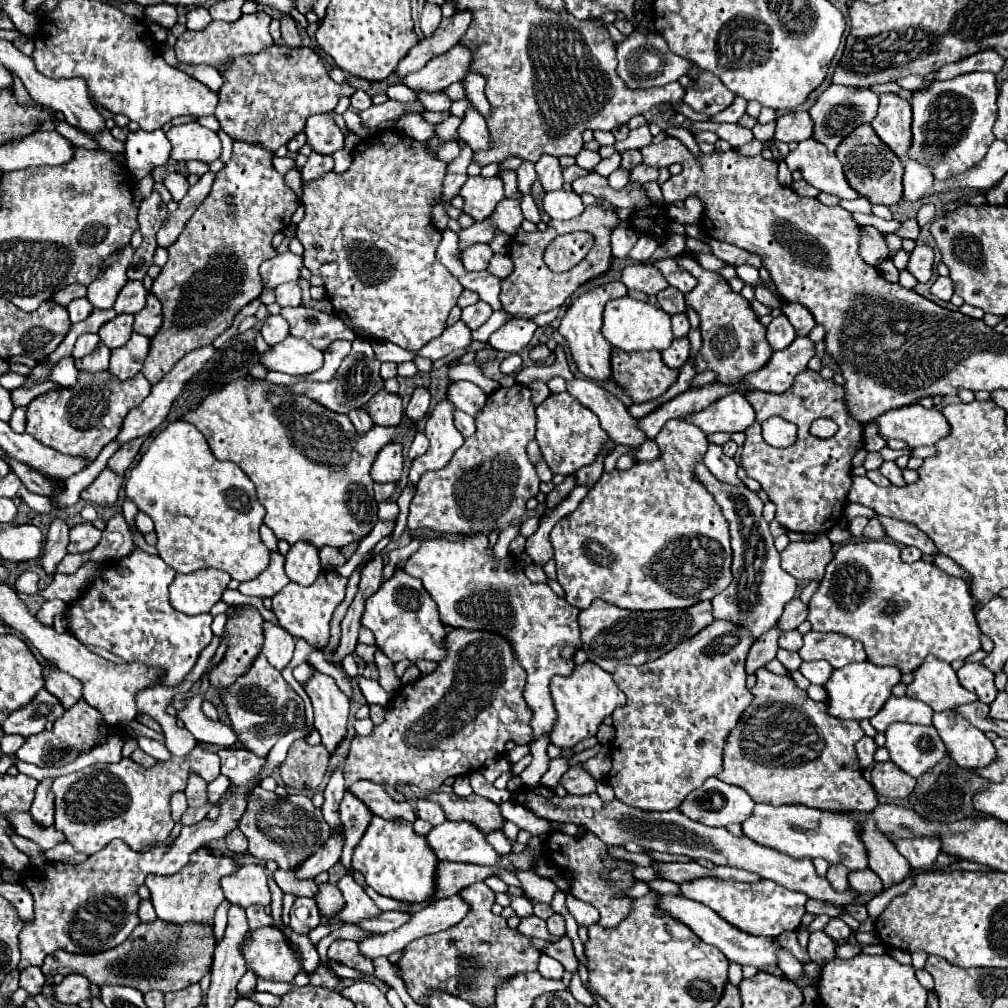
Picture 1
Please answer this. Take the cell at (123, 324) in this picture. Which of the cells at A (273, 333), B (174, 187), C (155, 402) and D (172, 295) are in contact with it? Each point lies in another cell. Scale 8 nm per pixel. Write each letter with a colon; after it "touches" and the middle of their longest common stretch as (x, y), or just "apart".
A: apart
B: apart
C: apart
D: apart

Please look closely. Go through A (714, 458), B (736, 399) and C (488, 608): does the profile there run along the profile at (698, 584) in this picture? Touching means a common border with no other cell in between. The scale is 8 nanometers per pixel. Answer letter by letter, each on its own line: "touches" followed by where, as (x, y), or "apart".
A: touches (705, 452)
B: touches (696, 426)
C: touches (571, 604)

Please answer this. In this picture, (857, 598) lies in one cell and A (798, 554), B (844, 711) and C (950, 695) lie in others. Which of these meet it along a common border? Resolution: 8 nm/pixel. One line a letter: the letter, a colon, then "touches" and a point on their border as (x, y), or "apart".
A: touches (826, 565)
B: touches (885, 665)
C: touches (935, 657)

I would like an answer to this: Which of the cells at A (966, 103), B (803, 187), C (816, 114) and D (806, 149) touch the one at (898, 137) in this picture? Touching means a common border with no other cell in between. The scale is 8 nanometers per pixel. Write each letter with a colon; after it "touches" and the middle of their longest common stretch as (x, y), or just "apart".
A: touches (910, 130)
B: apart
C: touches (876, 109)
D: apart

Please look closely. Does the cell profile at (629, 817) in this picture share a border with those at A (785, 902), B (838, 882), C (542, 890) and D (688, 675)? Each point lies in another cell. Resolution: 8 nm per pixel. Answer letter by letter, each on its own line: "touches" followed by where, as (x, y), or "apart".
A: touches (786, 888)
B: touches (833, 888)
C: apart
D: touches (643, 809)

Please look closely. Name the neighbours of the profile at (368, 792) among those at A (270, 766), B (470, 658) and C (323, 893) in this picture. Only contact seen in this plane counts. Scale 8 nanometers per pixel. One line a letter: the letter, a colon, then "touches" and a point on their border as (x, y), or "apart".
A: apart
B: touches (366, 780)
C: apart

